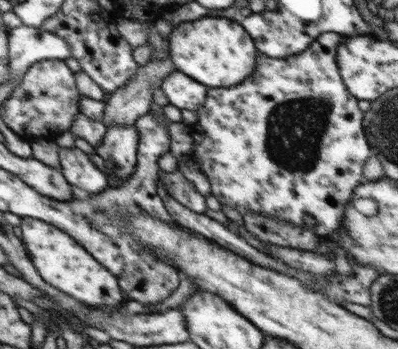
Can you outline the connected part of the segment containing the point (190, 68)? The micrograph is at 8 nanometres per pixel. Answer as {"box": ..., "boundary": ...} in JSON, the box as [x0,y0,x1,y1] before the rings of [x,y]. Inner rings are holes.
{"box":[167,18,257,88],"boundary":[[[199,18],[177,24],[167,40],[170,58],[176,71],[209,88],[231,88],[245,80],[257,64],[253,40],[245,28],[227,18]],[[183,60],[183,62],[181,62]]]}

